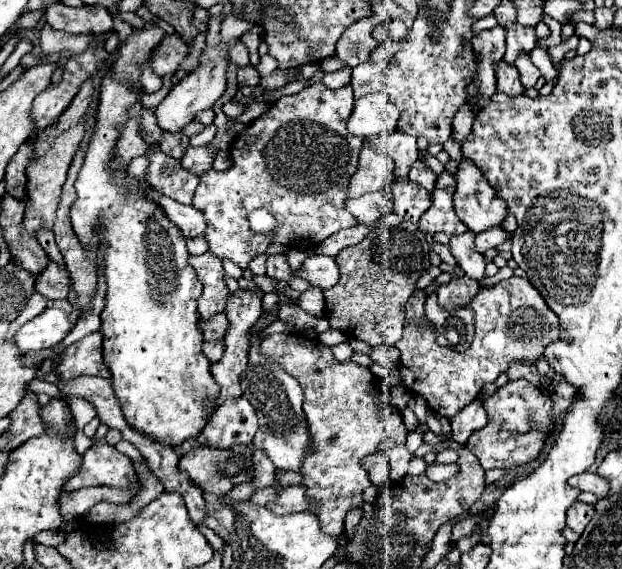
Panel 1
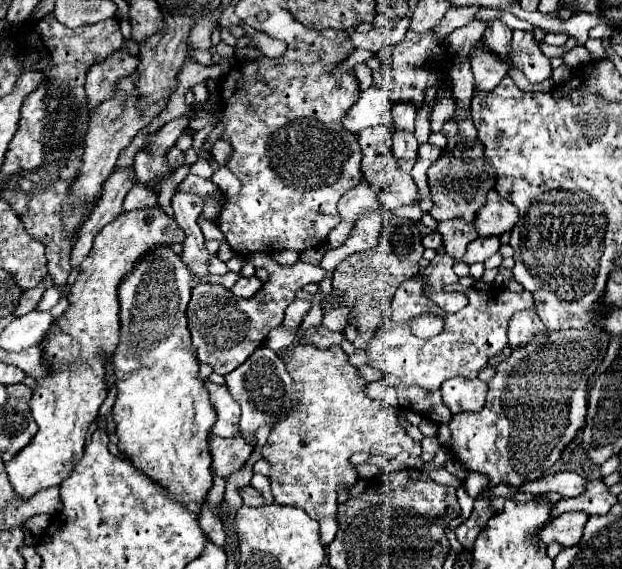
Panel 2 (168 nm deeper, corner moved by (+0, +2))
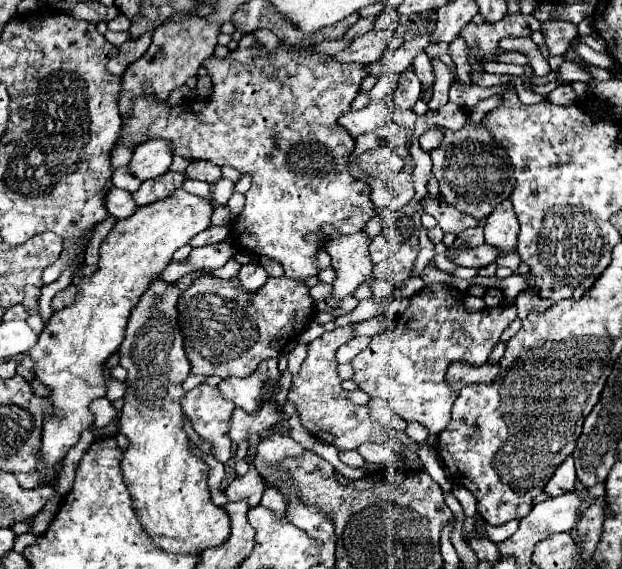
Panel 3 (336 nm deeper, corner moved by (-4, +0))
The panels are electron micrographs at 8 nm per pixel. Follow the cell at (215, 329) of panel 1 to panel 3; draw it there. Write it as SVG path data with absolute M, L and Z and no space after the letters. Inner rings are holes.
M199 277L193 281L189 289L183 291L179 299L179 327L185 337L185 353L191 361L191 373L195 375L219 375L221 379L227 377L247 377L255 371L255 367L269 359L277 357L287 343L297 339L303 329L313 319L313 299L309 289L291 277L269 277L267 283L255 291L243 291L237 285L237 279L217 279L217 277Z

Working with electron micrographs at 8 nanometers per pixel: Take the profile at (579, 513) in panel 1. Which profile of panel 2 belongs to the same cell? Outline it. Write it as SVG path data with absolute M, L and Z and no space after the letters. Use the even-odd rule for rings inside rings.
M579 511L563 513L563 517L557 517L555 521L543 527L543 533L539 533L539 541L543 545L559 543L561 547L573 547L581 541L585 523L587 523L585 513L579 513Z

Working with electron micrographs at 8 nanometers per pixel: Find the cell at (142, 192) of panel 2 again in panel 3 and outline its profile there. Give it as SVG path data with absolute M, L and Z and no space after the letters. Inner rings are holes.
M113 187L107 193L107 211L113 217L117 217L117 219L129 217L135 209L137 209L137 205L135 205L135 199L133 199L133 193L117 189L117 187Z

